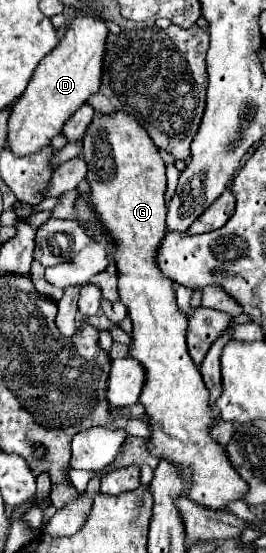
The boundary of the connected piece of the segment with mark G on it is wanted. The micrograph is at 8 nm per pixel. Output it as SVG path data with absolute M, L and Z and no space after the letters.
M108 113L98 115L90 121L84 145L82 145L84 161L88 163L88 183L92 189L92 203L94 209L106 227L106 231L116 239L116 251L114 259L118 265L118 291L120 301L128 307L128 315L132 317L134 331L132 331L132 345L130 345L130 357L138 359L146 369L146 385L140 395L140 403L146 407L146 415L150 415L150 427L152 437L148 441L148 447L154 455L172 461L174 465L192 467L192 487L188 489L188 497L204 507L210 509L226 509L228 501L242 499L248 491L248 485L240 479L240 475L232 469L224 447L218 445L210 437L210 425L214 423L216 411L208 405L208 389L200 377L198 367L188 355L186 347L186 327L188 317L178 311L176 295L174 295L174 283L172 279L164 277L162 271L156 265L156 249L166 233L166 203L164 203L164 191L166 191L166 165L158 153L158 147L150 139L148 131L130 115L126 113Z

